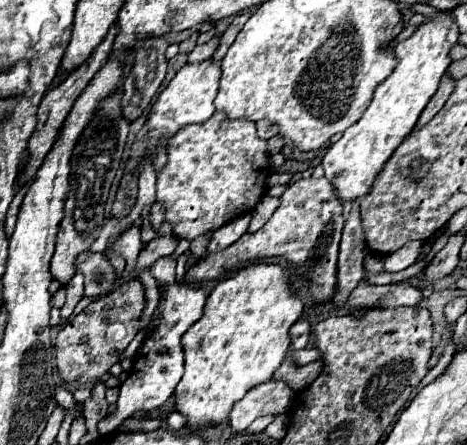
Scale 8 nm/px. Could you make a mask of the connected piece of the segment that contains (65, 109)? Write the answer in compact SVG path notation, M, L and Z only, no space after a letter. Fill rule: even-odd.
M111 27L109 33L107 33L107 37L105 37L103 43L91 53L91 57L89 57L75 73L71 73L71 77L67 77L63 83L59 83L57 87L53 87L53 89L43 97L41 107L39 107L39 113L37 113L37 127L35 127L35 131L33 131L33 135L31 135L31 139L29 139L29 147L27 147L27 151L29 151L29 161L27 161L25 167L23 167L23 177L17 181L17 187L23 187L23 185L25 185L27 181L31 181L33 175L37 173L37 169L39 169L39 165L43 163L45 155L47 155L49 149L53 147L55 137L57 137L57 133L59 133L59 129L61 129L65 117L69 115L69 111L71 111L75 99L81 95L81 91L87 87L87 83L93 79L93 75L95 75L95 73L103 67L103 63L109 59L109 53L111 53L113 37L115 37L115 35L117 35L117 27Z

